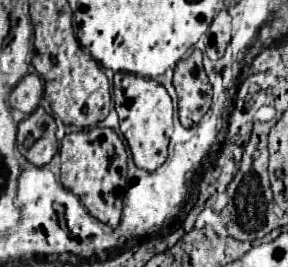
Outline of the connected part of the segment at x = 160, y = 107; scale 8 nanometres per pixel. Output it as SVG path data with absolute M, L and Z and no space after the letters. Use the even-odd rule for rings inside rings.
M115 73L113 99L121 121L121 133L127 139L133 161L145 171L155 171L167 159L167 145L173 133L173 105L167 89L147 77L133 73Z

